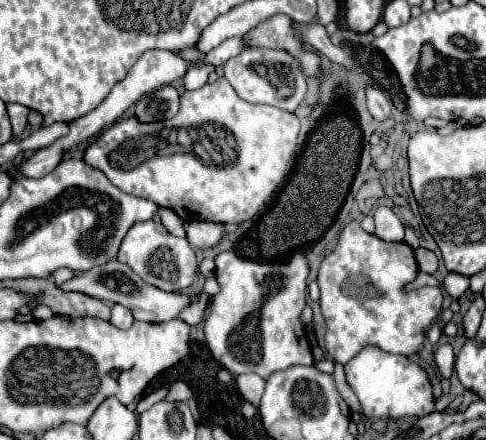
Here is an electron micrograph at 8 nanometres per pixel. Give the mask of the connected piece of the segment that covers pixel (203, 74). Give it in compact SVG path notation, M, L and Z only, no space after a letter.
M202 65L202 67L192 67L186 75L184 75L184 87L188 91L192 89L200 89L204 87L204 83L208 81L208 75L214 71L212 65Z

